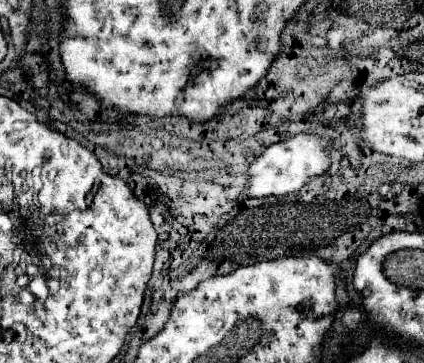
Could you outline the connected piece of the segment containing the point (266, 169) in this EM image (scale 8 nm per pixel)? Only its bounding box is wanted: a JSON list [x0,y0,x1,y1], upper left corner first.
[246,134,330,198]

